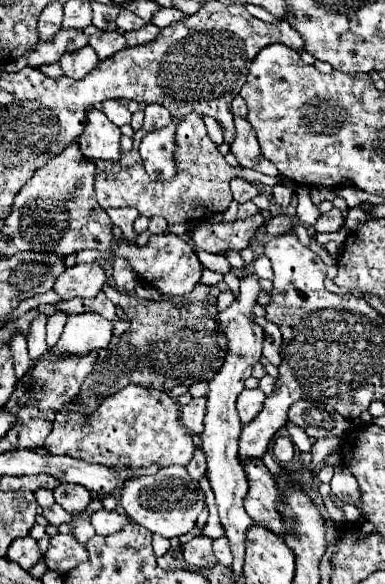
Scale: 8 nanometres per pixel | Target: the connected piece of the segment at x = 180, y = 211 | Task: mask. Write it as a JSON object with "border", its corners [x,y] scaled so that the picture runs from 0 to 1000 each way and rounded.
{"border":[[[486,195],[460,212],[460,284],[465,288],[460,288],[460,305],[444,305],[439,312],[408,312],[382,301],[371,288],[371,274],[361,267],[361,243],[366,243],[366,229],[351,226],[345,253],[335,260],[314,260],[314,271],[304,277],[236,274],[252,284],[247,322],[252,322],[252,346],[268,360],[309,356],[309,353],[345,353],[361,360],[366,370],[382,370],[382,373],[423,370],[439,384],[486,384],[501,377],[543,373],[595,356],[600,349],[595,308],[600,305],[626,301],[647,312],[699,315],[699,318],[714,318],[725,312],[725,305],[704,305],[704,301],[683,301],[657,291],[595,284],[579,264],[564,257],[564,250],[538,236],[527,202],[512,195]]]}

